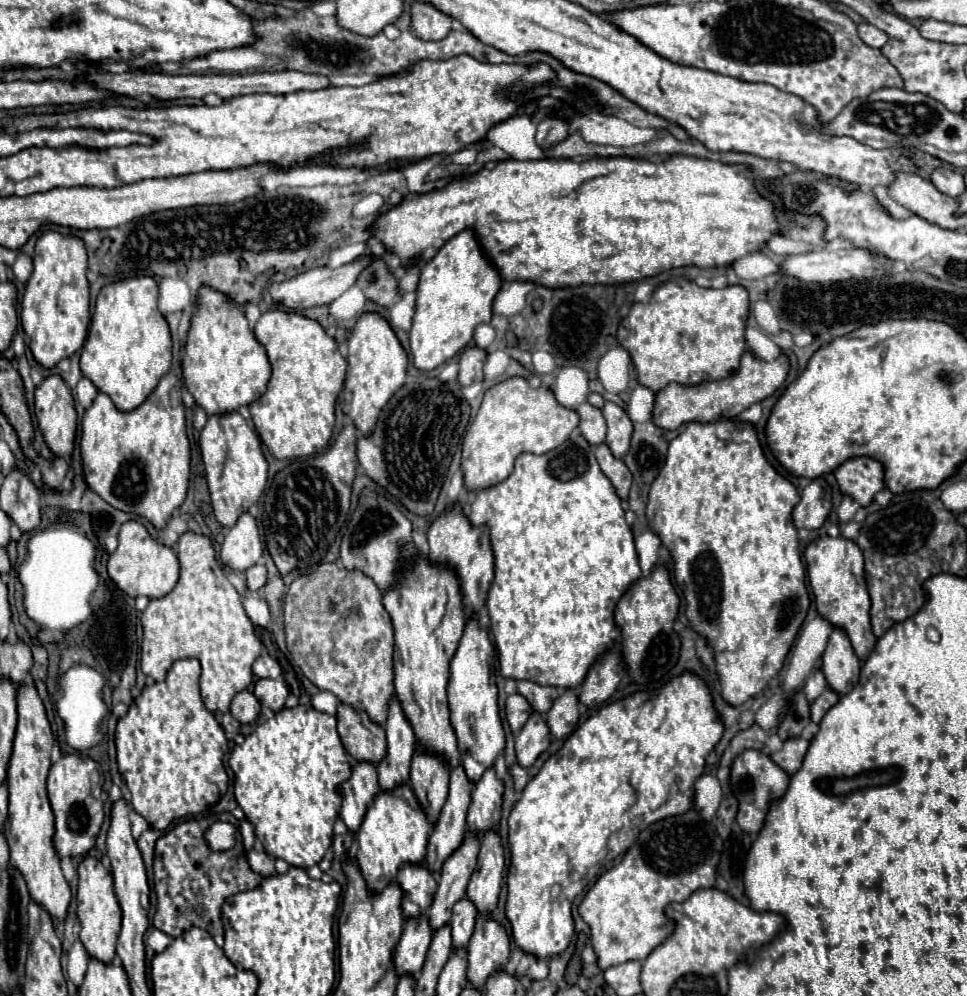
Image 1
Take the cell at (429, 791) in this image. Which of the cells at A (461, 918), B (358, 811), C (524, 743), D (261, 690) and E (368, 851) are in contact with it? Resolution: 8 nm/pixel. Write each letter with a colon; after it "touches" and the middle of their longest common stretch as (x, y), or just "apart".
A: apart
B: apart
C: apart
D: apart
E: touches (420, 805)

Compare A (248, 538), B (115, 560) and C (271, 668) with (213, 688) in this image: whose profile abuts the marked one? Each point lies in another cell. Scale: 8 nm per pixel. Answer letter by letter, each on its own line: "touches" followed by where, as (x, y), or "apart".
A: touches (218, 561)
B: touches (176, 582)
C: touches (254, 662)

